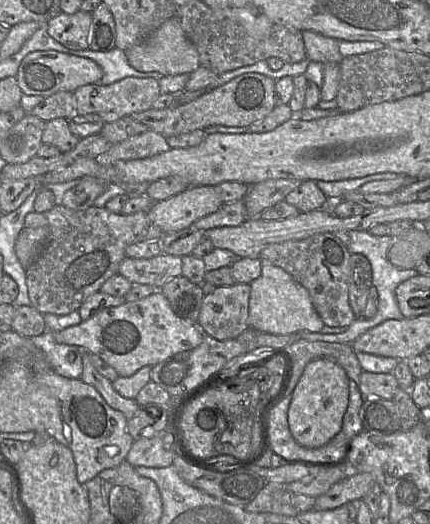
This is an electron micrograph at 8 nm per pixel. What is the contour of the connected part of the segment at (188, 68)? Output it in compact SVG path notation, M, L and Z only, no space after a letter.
M176 17L167 19L144 41L128 48L125 54L130 66L137 71L156 72L161 76L191 74L200 66L199 53Z

